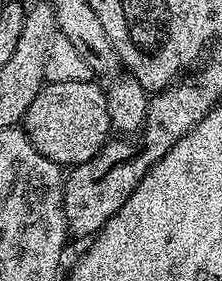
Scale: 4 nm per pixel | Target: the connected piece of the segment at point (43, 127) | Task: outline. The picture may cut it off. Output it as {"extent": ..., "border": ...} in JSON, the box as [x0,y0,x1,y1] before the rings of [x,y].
{"extent":[21,80,112,167],"border":[[[94,80],[85,83],[47,83],[29,103],[21,128],[29,143],[60,167],[74,167],[93,159],[112,136],[107,94]]]}

